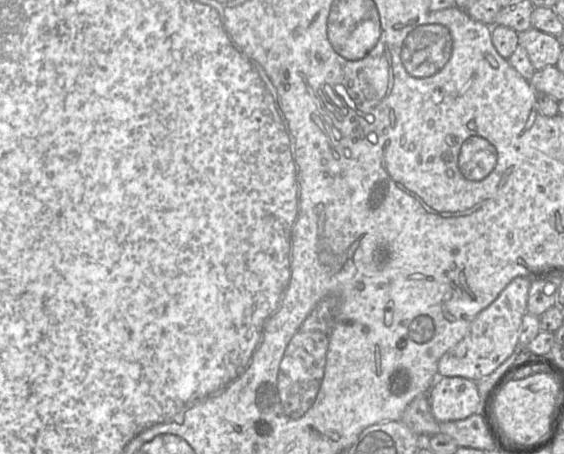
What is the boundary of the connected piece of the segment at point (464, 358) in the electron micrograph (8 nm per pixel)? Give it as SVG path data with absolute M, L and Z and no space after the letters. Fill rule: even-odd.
M516 277L494 302L481 311L468 333L439 360L438 377L462 377L477 381L494 372L514 352L521 333L522 319L527 312L531 278Z

